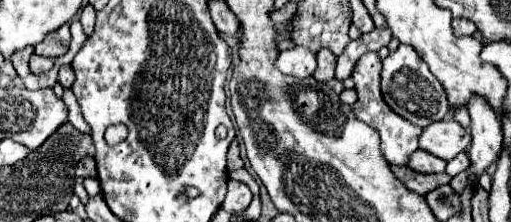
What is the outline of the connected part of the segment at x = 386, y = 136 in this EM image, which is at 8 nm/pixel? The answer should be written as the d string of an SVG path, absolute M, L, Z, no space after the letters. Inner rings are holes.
M372 53L364 55L360 59L360 63L356 65L356 71L352 73L352 79L356 81L356 93L358 93L354 113L360 121L364 121L366 125L374 127L380 133L382 151L384 151L390 165L408 165L410 155L418 149L418 137L420 137L422 129L408 123L406 119L400 119L400 115L396 115L390 107L386 107L386 103L380 95L380 67L382 67L382 59Z

